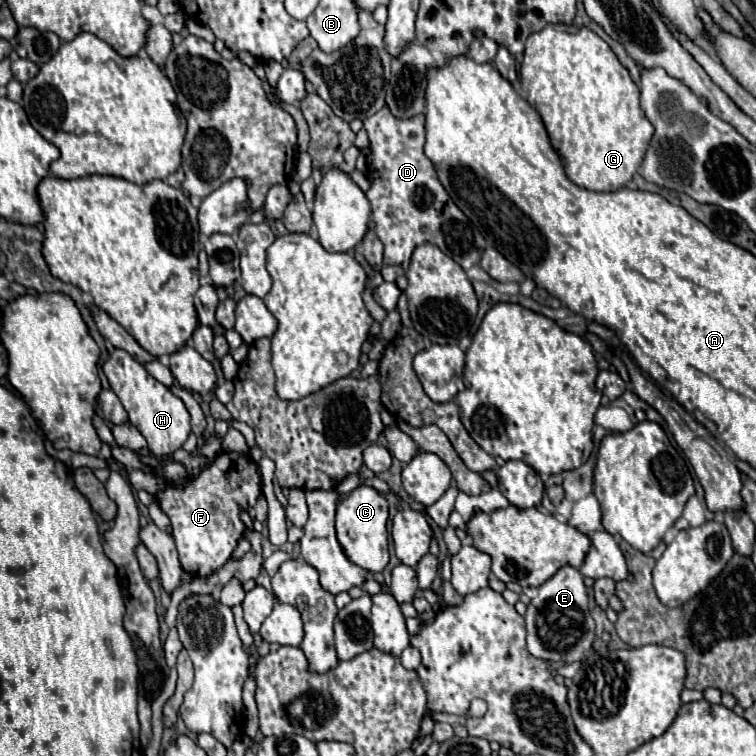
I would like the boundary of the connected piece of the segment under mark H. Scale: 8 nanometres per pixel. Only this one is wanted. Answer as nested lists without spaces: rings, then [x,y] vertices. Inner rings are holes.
[[[116,348],[102,368],[110,382],[110,388],[114,390],[114,394],[120,398],[122,406],[126,408],[130,424],[146,438],[148,442],[146,448],[150,450],[150,454],[160,458],[180,450],[190,434],[190,414],[184,402],[176,398],[164,384],[154,380],[146,372],[146,368],[140,362],[136,362],[126,350]]]

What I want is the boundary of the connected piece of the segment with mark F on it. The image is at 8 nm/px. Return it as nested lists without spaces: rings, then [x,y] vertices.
[[[222,452],[198,476],[186,478],[182,486],[166,484],[156,496],[160,508],[172,522],[172,536],[180,554],[182,568],[198,578],[206,578],[232,558],[246,526],[240,520],[240,508],[248,510],[262,494],[260,474],[254,460],[236,452]]]

